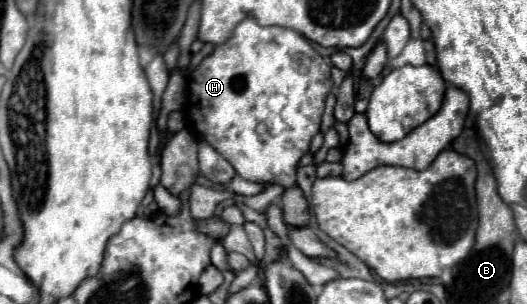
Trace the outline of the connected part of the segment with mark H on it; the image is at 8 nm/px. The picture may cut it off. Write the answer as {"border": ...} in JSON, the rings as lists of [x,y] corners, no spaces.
{"border":[[[242,20],[232,36],[214,48],[200,66],[188,76],[188,108],[186,116],[196,134],[212,144],[234,170],[250,182],[280,184],[284,188],[296,186],[296,164],[308,152],[310,140],[320,132],[320,118],[326,96],[332,92],[330,64],[318,54],[312,44],[290,28],[260,26],[256,20]]]}

